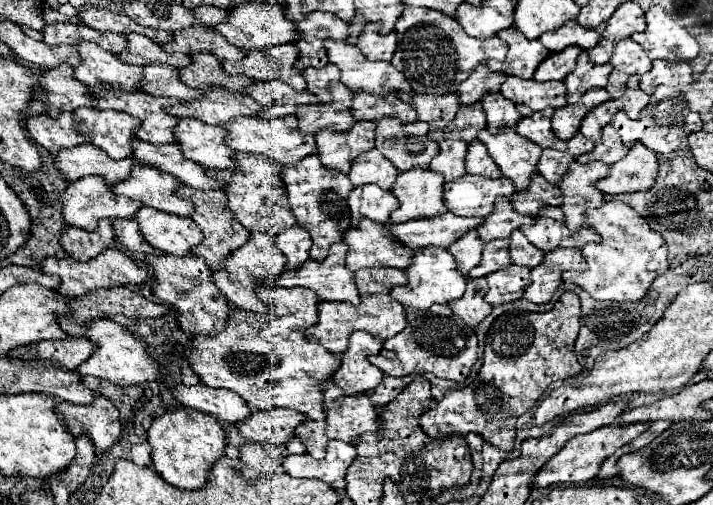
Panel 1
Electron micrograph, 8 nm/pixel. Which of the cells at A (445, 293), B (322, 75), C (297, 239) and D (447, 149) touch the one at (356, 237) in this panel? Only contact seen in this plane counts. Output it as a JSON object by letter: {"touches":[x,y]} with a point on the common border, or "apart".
{"A":{"touches":[409,261]},"B":"apart","C":"apart","D":"apart"}

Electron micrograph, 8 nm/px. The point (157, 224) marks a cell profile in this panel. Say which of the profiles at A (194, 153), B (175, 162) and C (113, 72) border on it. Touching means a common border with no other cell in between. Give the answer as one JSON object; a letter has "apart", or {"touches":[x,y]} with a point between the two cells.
{"A":"apart","B":"apart","C":"apart"}

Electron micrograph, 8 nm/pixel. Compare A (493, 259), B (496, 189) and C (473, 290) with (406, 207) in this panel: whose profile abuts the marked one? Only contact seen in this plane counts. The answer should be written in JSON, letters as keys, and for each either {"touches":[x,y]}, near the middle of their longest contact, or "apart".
{"A":"apart","B":{"touches":[443,197]},"C":"apart"}

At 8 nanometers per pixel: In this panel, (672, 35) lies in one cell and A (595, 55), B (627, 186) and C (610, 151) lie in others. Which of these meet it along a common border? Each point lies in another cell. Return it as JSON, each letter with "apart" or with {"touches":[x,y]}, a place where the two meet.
{"A":{"touches":[644,28]},"B":"apart","C":"apart"}

